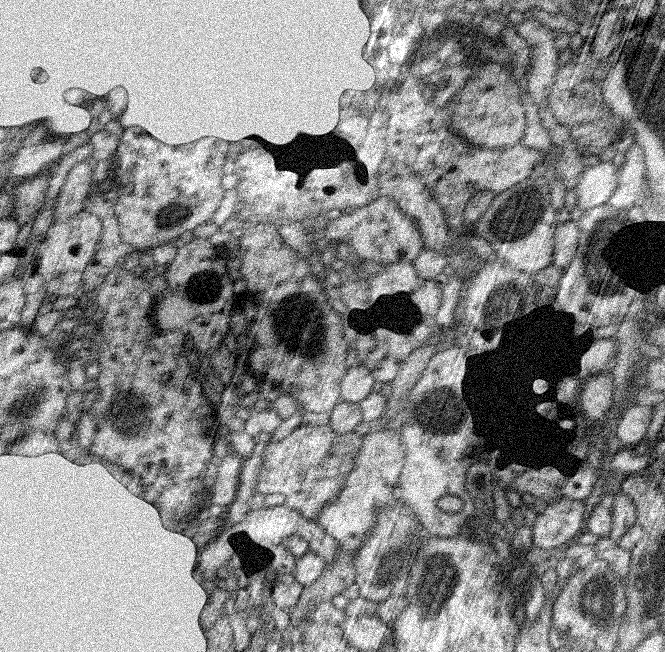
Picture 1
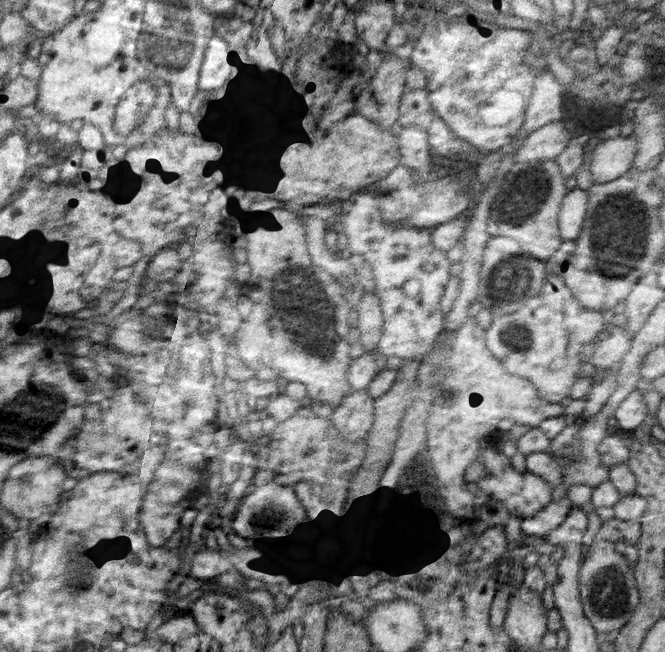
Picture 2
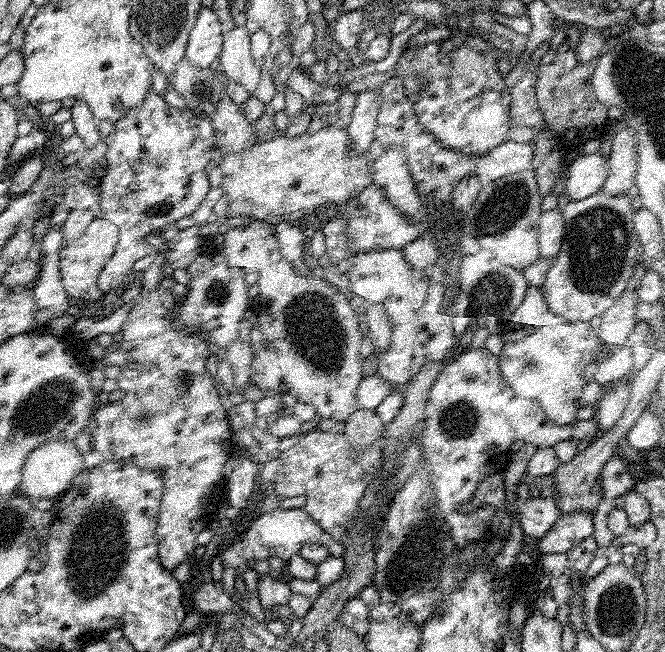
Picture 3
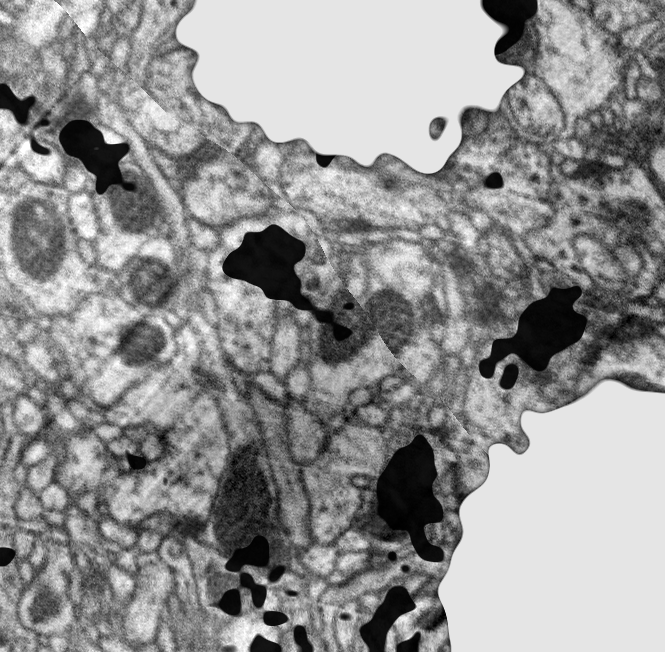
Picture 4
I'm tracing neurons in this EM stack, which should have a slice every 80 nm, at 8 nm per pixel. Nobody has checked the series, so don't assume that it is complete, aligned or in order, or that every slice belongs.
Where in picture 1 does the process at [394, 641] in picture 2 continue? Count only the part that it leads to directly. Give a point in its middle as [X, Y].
[369, 634]

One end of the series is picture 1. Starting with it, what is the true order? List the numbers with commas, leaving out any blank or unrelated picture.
1, 3, 2, 4

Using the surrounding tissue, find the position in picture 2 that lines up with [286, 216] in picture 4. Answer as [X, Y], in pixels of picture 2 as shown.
[372, 210]

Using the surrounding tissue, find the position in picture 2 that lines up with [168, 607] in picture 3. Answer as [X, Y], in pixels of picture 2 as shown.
[157, 586]

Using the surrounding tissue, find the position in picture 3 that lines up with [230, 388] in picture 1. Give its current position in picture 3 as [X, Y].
[246, 392]

